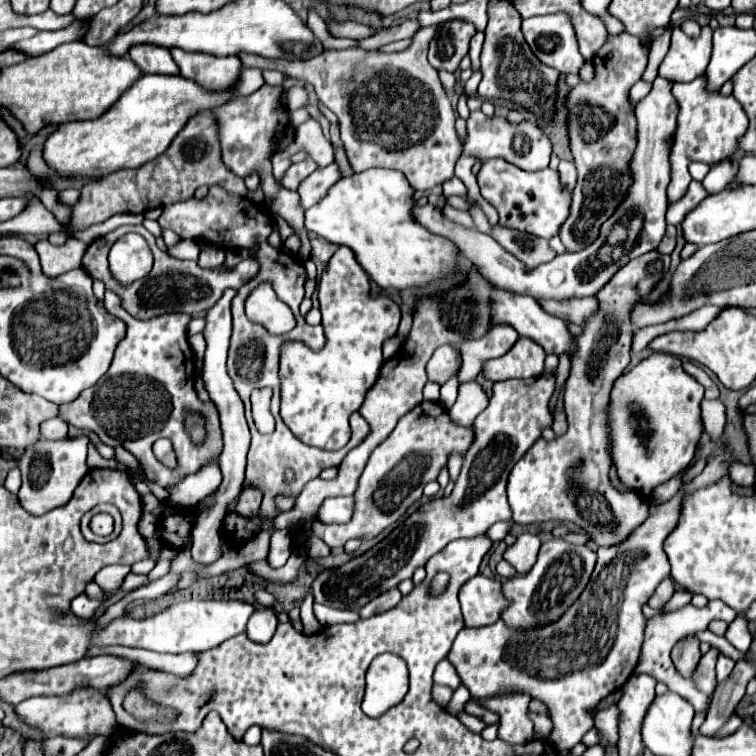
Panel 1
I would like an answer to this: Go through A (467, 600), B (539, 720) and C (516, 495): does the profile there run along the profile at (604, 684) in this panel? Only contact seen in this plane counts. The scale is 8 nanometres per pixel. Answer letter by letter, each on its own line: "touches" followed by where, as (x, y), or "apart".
A: touches (482, 626)
B: touches (551, 724)
C: touches (630, 534)

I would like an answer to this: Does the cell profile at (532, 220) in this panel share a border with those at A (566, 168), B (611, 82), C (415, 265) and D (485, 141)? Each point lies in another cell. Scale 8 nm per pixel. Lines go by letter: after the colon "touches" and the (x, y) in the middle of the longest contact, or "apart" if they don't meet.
A: touches (562, 182)
B: touches (569, 213)
C: apart
D: touches (519, 166)

